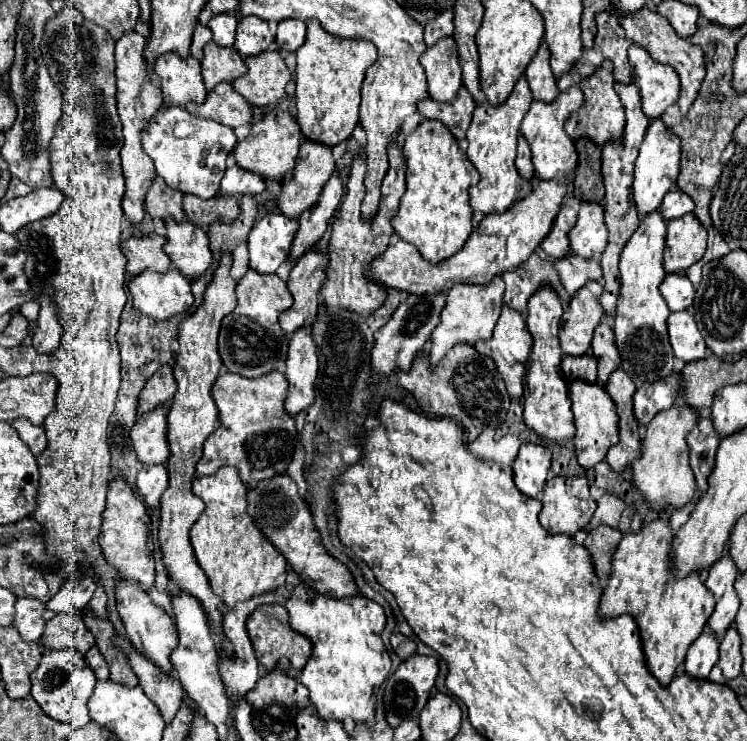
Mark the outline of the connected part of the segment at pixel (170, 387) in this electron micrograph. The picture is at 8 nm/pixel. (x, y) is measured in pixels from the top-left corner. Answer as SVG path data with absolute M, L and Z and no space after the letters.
M163 365L159 371L155 371L155 375L143 387L143 391L139 395L139 407L137 407L139 413L147 413L147 411L155 409L157 405L171 403L175 389L177 389L177 385L175 385L175 377L173 377L173 365Z

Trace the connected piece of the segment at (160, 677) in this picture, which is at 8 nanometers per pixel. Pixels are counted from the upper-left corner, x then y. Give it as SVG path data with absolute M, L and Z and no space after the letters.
M117 637L117 645L129 657L131 667L133 667L135 675L139 677L139 685L143 687L145 695L157 705L159 713L163 715L163 721L171 723L175 713L179 711L179 707L183 703L183 695L185 695L179 679L175 679L173 675L161 673L151 661L147 661L147 657L137 653L121 637Z

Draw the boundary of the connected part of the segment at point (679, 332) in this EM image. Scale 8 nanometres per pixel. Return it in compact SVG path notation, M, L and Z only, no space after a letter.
M689 311L671 313L667 319L667 327L669 327L669 339L675 357L689 363L689 361L703 359L707 355L707 345L697 329L695 317Z

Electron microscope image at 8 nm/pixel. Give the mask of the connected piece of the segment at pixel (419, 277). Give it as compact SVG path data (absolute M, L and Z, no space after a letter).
M563 179L539 181L525 199L521 199L519 203L515 203L515 207L511 207L511 211L483 217L479 227L469 235L463 249L439 263L425 261L415 245L397 241L389 245L387 251L371 263L369 277L383 283L385 287L395 287L399 291L415 295L447 293L457 283L489 283L499 273L513 271L515 267L519 267L519 263L529 259L535 247L549 233L551 223L561 207L563 195L567 193L565 189L567 183L563 183Z

